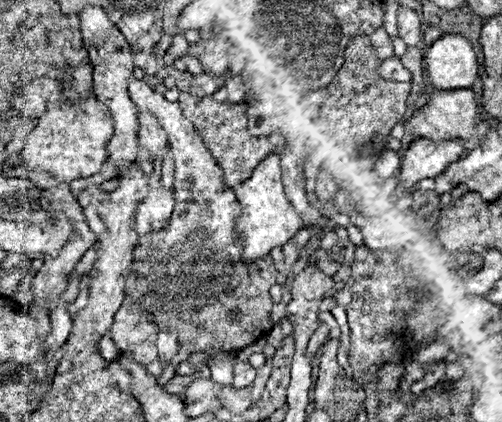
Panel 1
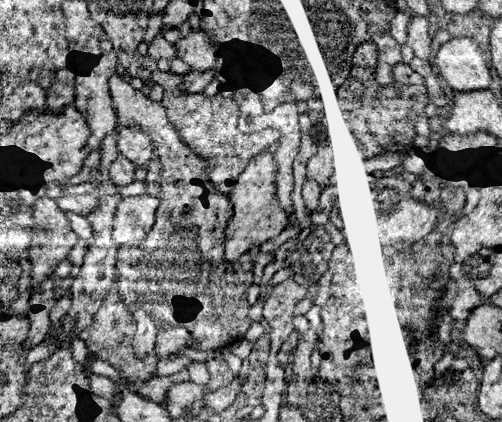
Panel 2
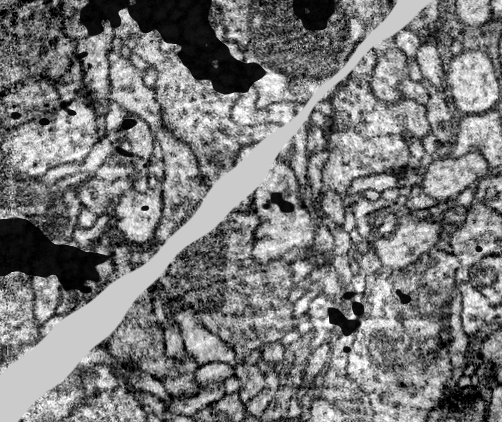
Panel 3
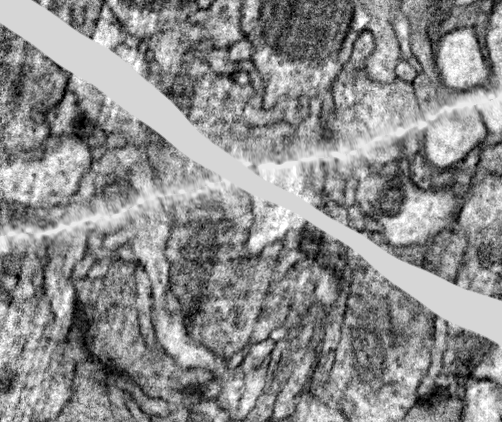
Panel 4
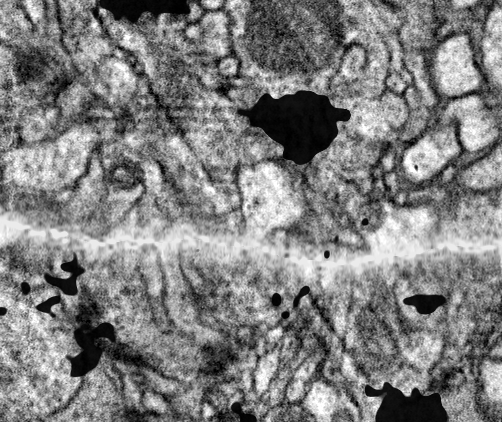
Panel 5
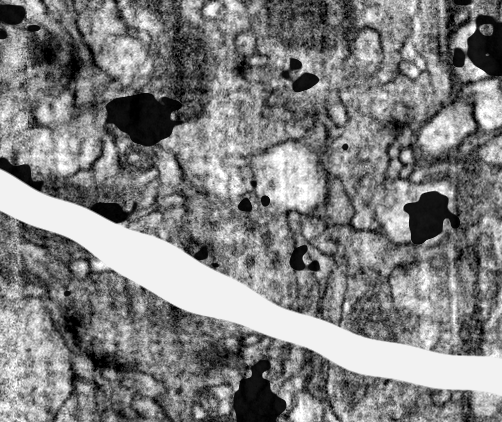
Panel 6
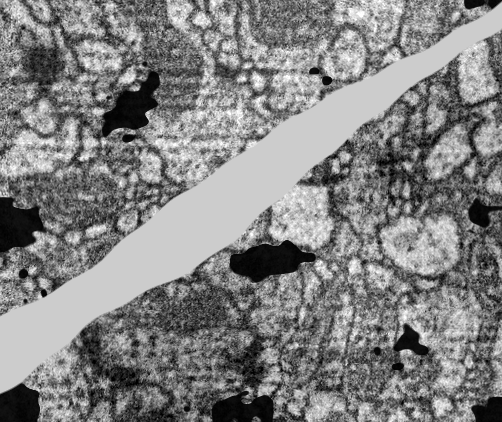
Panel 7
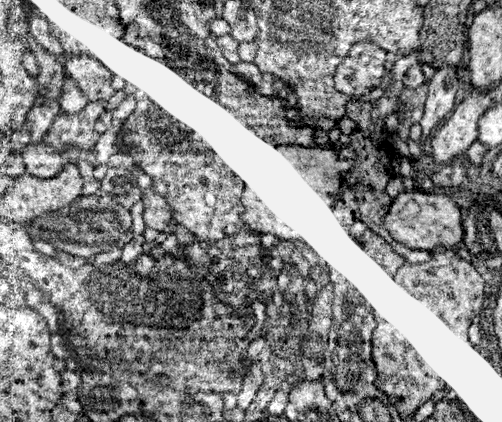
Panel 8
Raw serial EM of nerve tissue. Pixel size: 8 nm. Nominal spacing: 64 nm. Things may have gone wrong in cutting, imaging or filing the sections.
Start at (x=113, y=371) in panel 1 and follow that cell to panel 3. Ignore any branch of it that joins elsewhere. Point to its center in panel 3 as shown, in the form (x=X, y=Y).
(x=154, y=405)

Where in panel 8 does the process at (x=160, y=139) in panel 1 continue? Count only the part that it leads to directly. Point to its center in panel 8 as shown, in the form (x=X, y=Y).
(x=158, y=215)

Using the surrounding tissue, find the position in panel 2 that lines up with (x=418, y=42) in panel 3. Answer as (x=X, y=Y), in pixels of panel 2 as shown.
(x=412, y=32)

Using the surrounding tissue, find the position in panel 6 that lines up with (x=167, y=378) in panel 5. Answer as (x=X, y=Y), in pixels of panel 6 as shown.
(x=158, y=381)

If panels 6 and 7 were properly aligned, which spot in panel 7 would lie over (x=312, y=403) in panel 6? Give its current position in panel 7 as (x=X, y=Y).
(x=328, y=402)

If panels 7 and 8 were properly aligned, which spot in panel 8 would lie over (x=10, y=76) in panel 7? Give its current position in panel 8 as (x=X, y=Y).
(x=11, y=106)

